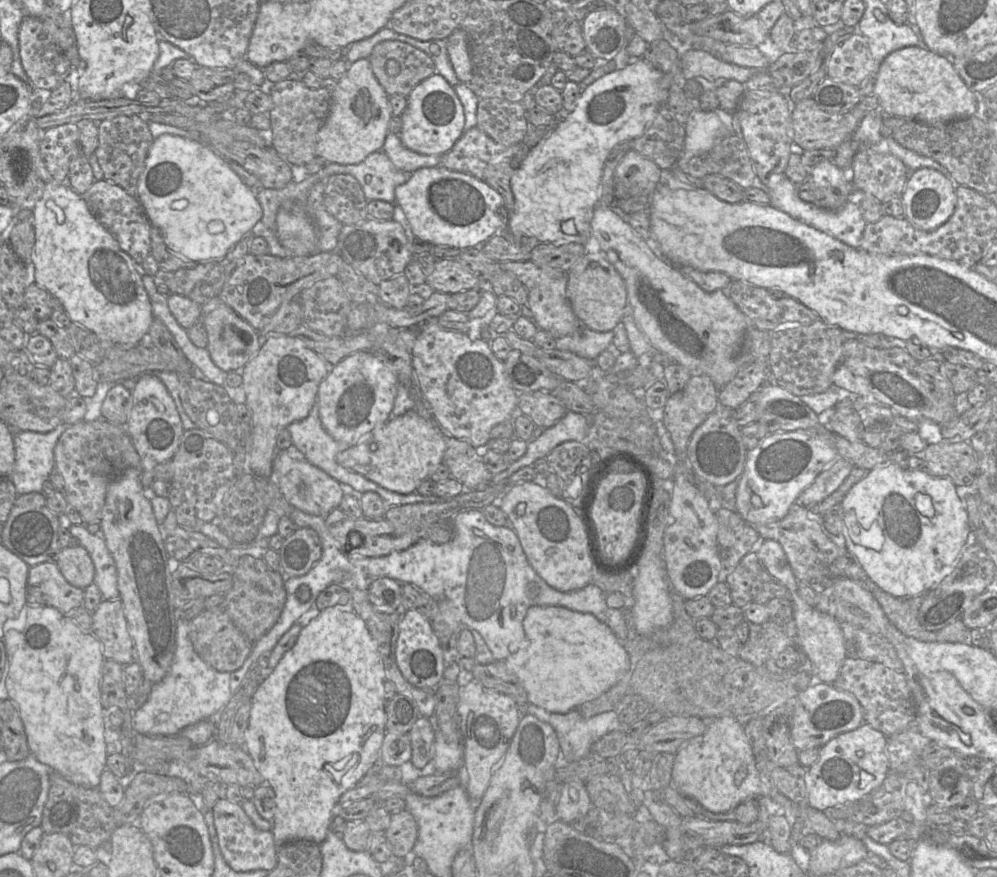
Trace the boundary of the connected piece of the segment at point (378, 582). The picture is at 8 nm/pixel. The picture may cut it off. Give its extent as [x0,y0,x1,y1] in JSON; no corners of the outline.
[367,577,407,615]

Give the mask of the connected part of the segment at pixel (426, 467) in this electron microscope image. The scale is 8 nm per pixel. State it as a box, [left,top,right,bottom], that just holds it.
[336,409,445,495]

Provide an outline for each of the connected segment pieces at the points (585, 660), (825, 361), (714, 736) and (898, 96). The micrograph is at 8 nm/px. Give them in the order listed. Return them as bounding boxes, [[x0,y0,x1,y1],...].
[[505,606,630,714],[769,319,843,397],[671,716,762,813],[873,46,979,125]]

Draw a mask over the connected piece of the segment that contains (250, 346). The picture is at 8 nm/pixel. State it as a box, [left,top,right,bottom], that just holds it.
[201,296,263,372]

